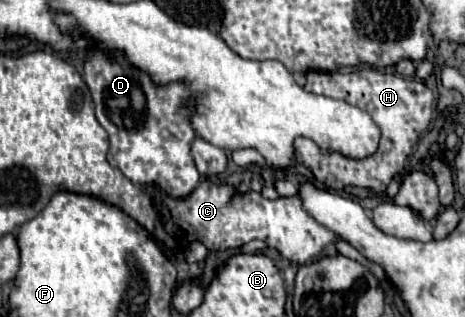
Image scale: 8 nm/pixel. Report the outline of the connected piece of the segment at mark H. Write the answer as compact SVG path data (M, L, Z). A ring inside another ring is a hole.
M363 69L363 71L357 71L357 73L337 73L337 71L333 71L333 73L321 73L321 71L309 71L307 73L305 89L313 91L317 95L327 95L327 97L333 97L333 99L343 99L343 101L347 101L347 103L351 103L351 105L367 111L373 117L373 121L381 127L381 143L379 143L377 153L373 153L371 157L361 159L361 161L347 159L347 157L343 157L339 153L323 151L323 149L319 149L309 139L295 139L297 161L303 163L305 167L309 167L313 171L315 179L321 181L329 191L343 189L345 185L355 185L355 187L367 187L367 189L371 189L375 193L383 193L385 187L389 185L389 181L397 173L403 173L407 157L413 151L413 145L419 141L421 131L425 131L429 127L429 121L431 121L431 115L433 115L433 93L427 89L427 85L423 81L405 79L401 75L383 75L383 73L375 71L375 69Z

